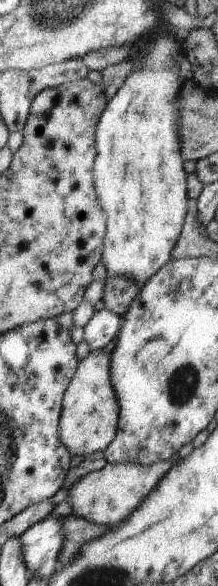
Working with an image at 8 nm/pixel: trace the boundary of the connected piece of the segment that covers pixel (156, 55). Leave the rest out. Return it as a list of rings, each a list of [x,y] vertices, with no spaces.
[[[160,33],[157,39],[147,43],[147,55],[141,57],[139,67],[127,77],[127,81],[123,83],[123,87],[117,91],[117,95],[113,99],[108,100],[107,107],[103,115],[100,117],[100,123],[96,127],[96,150],[99,155],[96,156],[97,164],[97,193],[101,193],[101,209],[105,210],[109,223],[107,224],[107,235],[104,237],[103,249],[103,265],[107,268],[107,275],[115,277],[129,277],[135,279],[142,286],[151,280],[165,264],[173,258],[173,251],[176,247],[177,240],[180,239],[180,233],[184,229],[185,213],[187,213],[187,173],[183,169],[184,154],[181,153],[181,144],[183,139],[180,137],[180,119],[183,115],[181,107],[179,107],[182,97],[182,88],[185,81],[181,81],[181,71],[179,70],[179,61],[177,57],[182,55],[179,46],[181,42],[177,41],[173,35],[165,35]]]

